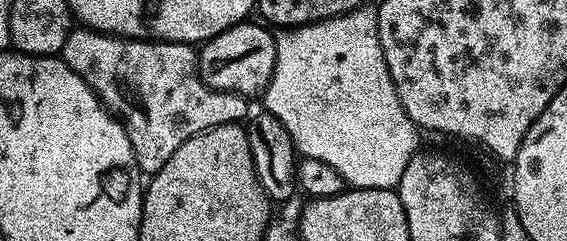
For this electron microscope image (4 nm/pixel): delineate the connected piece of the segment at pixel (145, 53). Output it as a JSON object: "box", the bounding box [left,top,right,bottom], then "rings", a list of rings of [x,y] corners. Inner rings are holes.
{"box":[60,27,248,174],"rings":[[[79,27],[64,42],[60,59],[84,78],[122,123],[142,174],[158,172],[188,138],[221,124],[237,124],[248,116],[247,97],[218,92],[198,77],[196,52],[189,44],[132,40]]]}

